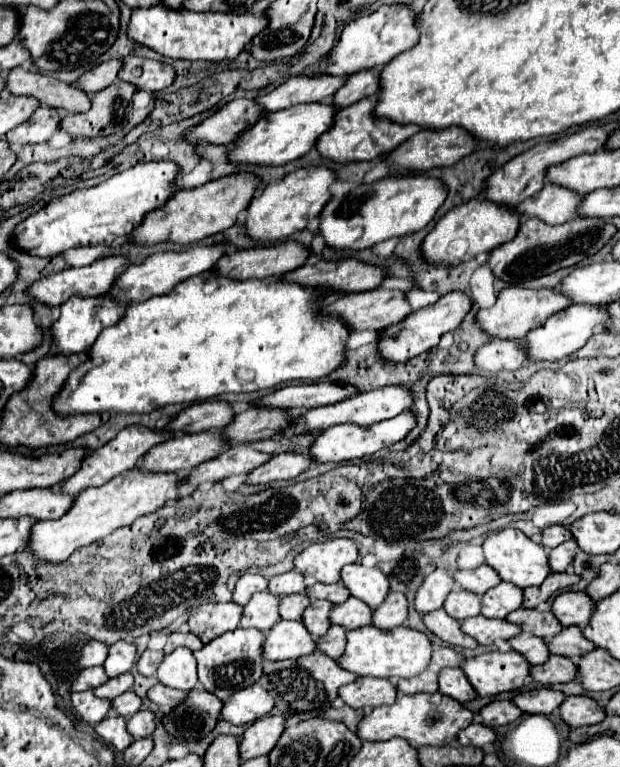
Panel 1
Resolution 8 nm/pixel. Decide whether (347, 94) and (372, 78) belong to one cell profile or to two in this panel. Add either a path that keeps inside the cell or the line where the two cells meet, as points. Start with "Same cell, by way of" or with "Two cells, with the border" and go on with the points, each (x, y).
Same cell, by way of (358, 84)

